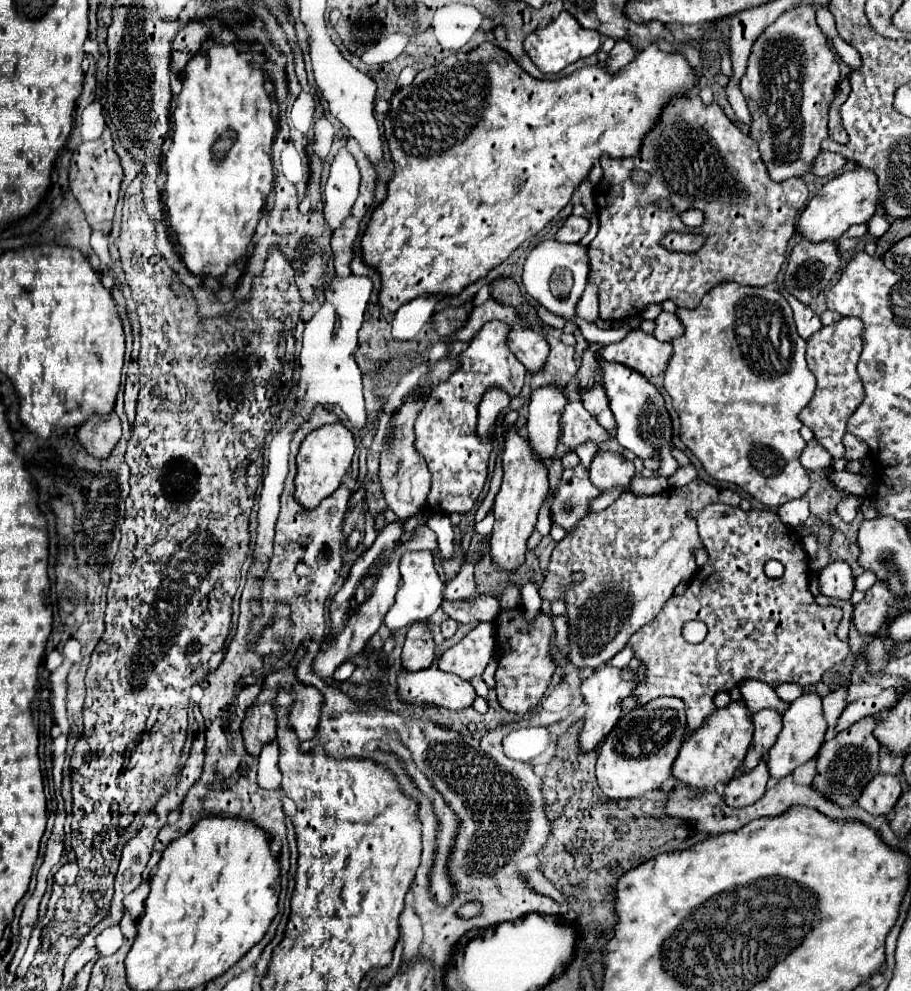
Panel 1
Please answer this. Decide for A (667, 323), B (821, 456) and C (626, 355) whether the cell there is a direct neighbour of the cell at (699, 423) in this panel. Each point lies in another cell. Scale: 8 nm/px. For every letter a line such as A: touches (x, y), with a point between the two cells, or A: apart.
A: touches (682, 324)
B: touches (800, 459)
C: touches (670, 357)

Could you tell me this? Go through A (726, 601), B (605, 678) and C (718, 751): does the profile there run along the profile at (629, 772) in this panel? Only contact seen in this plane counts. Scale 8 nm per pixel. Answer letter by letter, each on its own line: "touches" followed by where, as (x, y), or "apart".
A: touches (676, 698)
B: touches (608, 734)
C: touches (678, 753)

